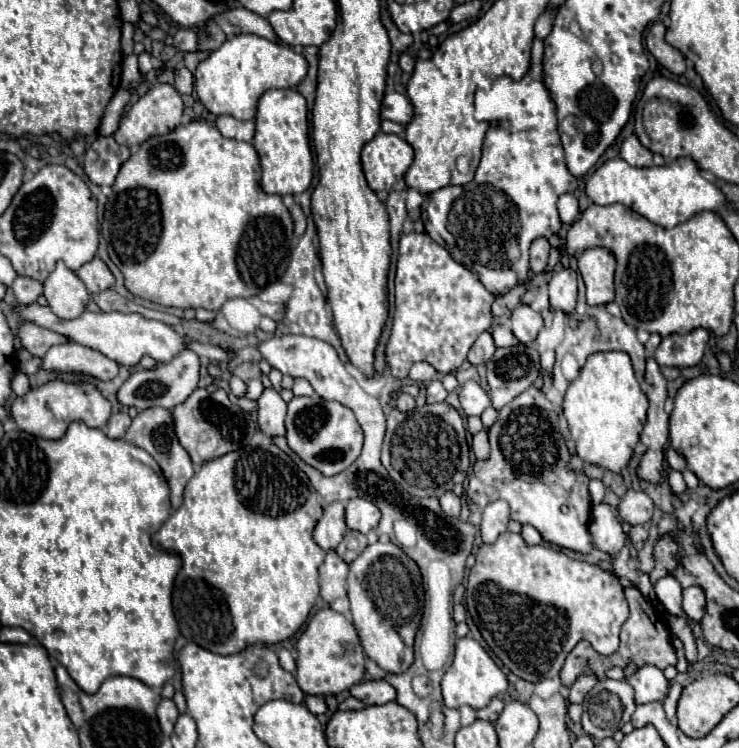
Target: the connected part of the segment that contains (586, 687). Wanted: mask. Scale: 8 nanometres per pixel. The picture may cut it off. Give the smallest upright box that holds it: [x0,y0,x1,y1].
[569,676,597,704]

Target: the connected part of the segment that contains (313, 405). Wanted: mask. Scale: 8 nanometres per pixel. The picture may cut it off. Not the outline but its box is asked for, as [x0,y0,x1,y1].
[285,396,363,476]

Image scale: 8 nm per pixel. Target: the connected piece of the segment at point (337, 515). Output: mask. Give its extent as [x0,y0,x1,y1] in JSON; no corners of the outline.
[313,502,347,550]

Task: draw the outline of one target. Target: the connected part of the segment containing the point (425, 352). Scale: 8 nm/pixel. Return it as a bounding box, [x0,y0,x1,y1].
[385,232,495,378]

